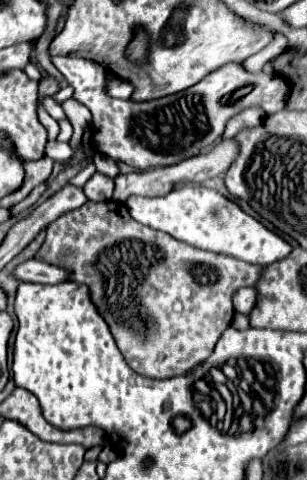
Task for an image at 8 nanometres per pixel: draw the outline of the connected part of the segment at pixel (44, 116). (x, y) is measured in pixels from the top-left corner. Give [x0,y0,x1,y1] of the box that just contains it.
[36,97,60,139]

